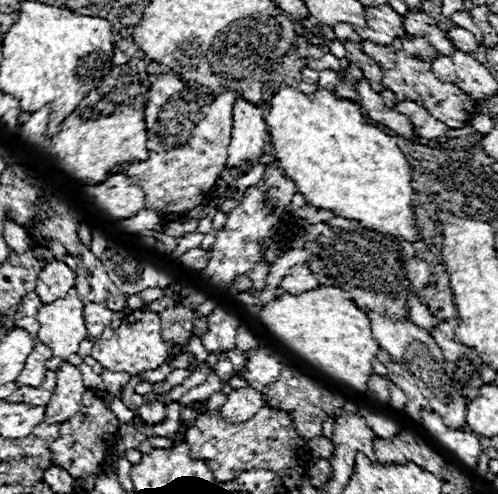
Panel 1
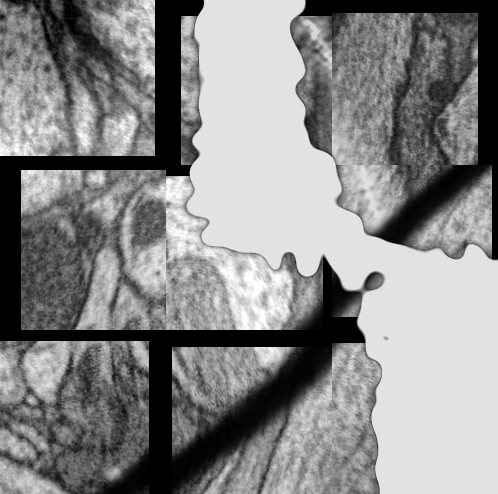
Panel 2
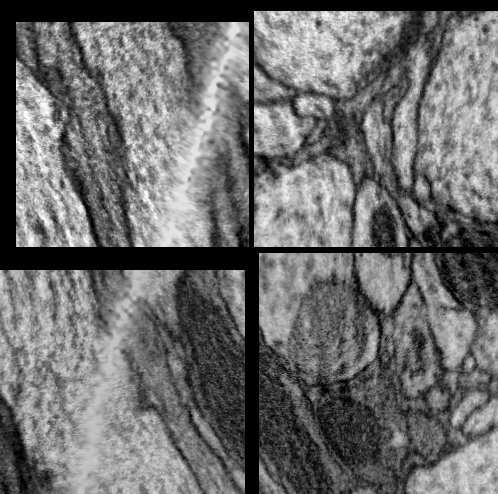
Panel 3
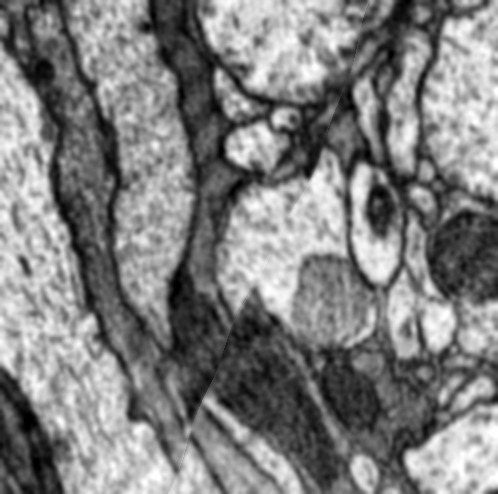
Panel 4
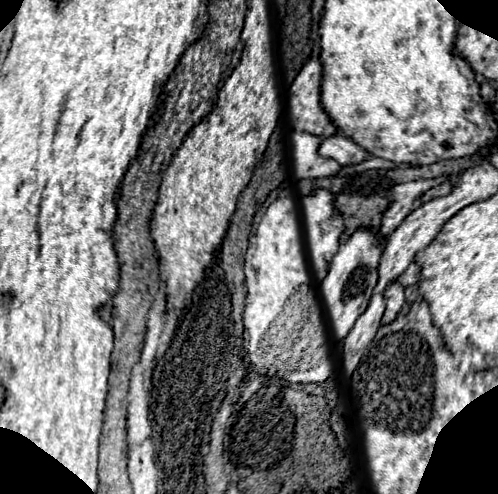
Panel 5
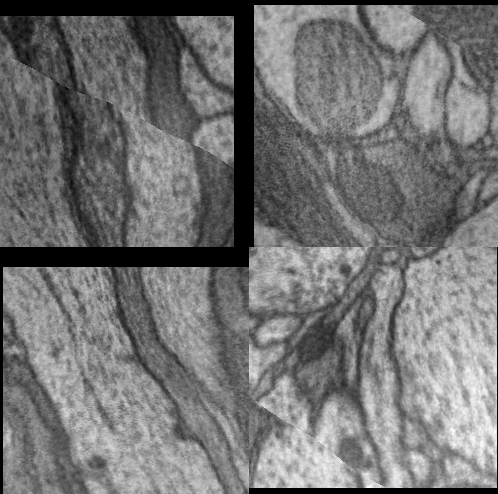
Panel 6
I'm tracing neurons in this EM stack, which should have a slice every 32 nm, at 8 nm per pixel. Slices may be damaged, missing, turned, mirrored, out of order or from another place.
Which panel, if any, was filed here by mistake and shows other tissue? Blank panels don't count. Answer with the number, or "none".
1

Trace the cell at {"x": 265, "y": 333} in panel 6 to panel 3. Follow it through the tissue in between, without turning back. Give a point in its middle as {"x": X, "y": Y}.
{"x": 310, "y": 105}

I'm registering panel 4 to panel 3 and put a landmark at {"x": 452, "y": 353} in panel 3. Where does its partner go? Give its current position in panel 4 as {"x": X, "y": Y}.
{"x": 437, "y": 339}

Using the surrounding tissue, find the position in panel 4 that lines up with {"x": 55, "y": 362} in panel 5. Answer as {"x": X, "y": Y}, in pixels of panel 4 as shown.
{"x": 126, "y": 480}

